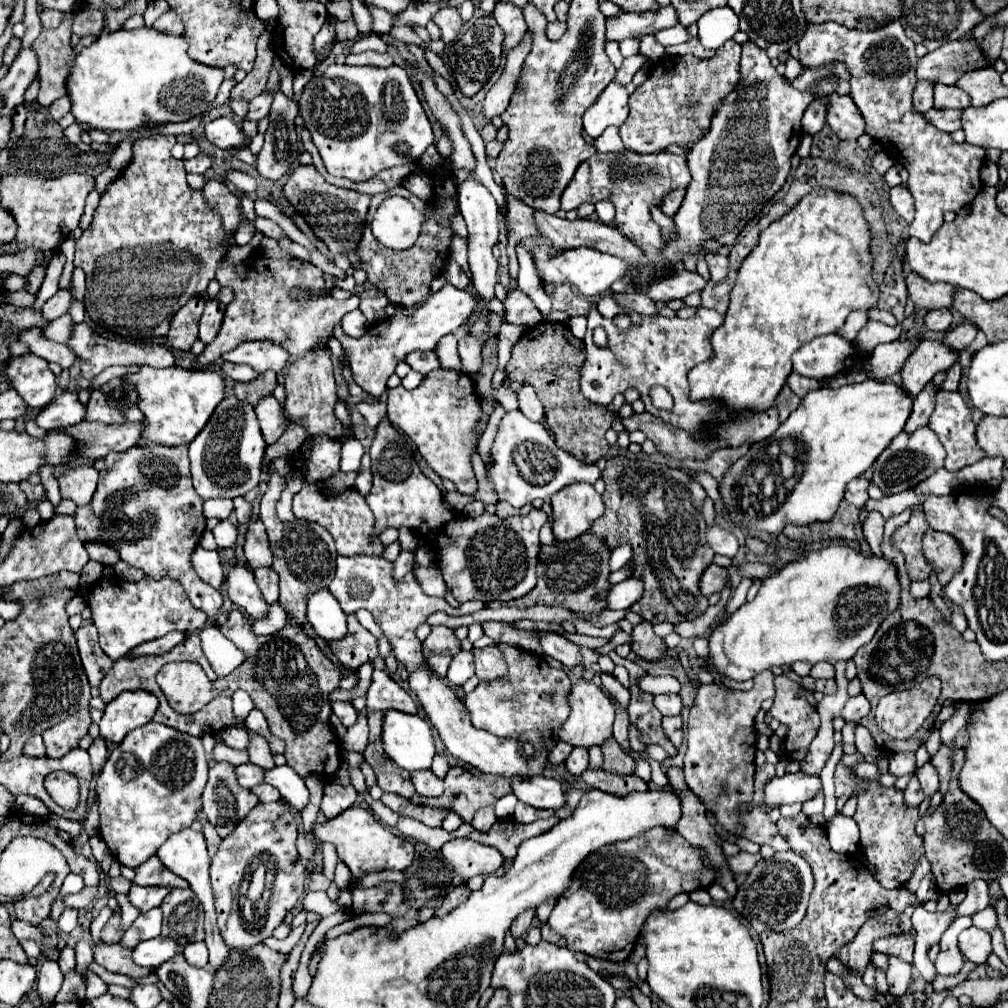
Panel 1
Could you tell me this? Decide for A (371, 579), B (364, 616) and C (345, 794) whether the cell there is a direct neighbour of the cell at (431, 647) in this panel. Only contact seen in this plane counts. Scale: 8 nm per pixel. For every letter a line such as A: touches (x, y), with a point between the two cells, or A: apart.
A: touches (420, 650)
B: apart
C: apart

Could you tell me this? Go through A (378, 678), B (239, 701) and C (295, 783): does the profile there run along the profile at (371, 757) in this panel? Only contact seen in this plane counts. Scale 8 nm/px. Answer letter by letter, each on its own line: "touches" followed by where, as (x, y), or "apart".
A: touches (375, 710)
B: apart
C: apart

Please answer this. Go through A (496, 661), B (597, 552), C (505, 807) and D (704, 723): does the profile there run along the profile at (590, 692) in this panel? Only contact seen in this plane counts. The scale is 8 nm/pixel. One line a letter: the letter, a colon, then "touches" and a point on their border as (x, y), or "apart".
A: apart
B: apart
C: apart
D: apart

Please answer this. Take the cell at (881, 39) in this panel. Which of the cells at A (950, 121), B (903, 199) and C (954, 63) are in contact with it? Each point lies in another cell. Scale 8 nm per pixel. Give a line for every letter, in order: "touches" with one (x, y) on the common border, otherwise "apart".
A: touches (933, 125)
B: touches (913, 203)
C: touches (915, 70)

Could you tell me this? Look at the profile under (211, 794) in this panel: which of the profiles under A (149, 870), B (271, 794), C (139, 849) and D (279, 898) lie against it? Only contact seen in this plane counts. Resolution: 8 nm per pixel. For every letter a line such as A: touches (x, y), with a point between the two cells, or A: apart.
A: apart
B: touches (255, 795)
C: touches (203, 789)
D: touches (240, 820)

